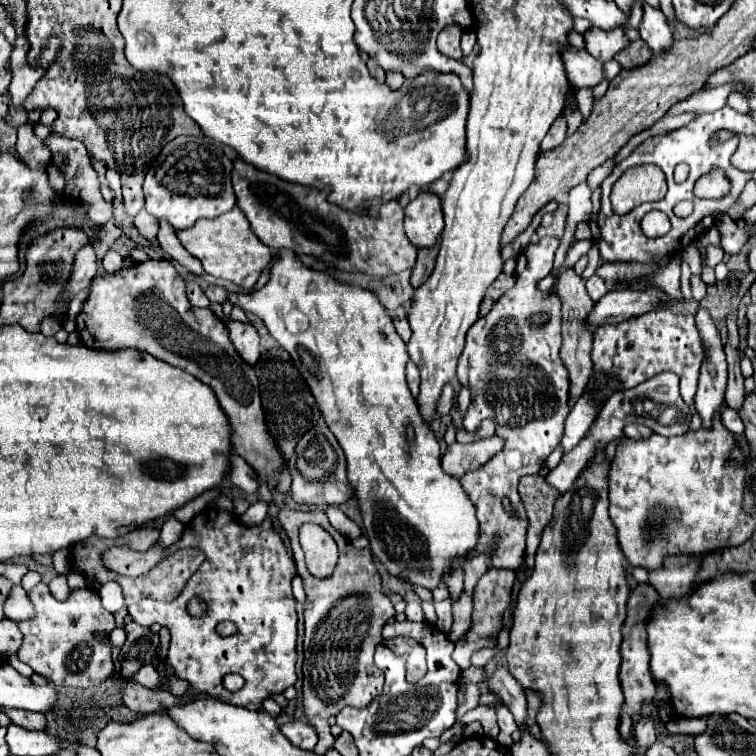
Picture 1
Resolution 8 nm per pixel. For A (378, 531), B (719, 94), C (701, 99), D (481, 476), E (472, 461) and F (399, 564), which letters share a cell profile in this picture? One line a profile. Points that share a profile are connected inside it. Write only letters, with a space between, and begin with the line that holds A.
A F
B C
D
E

